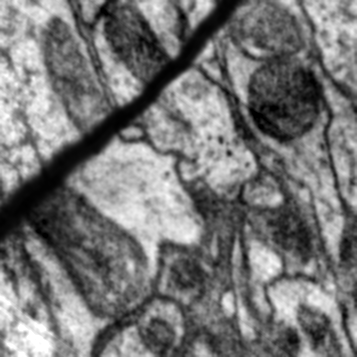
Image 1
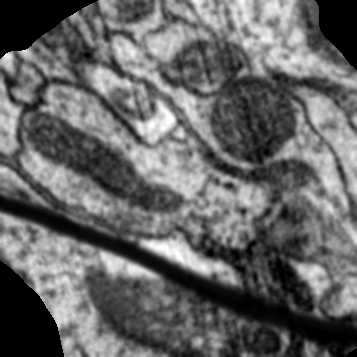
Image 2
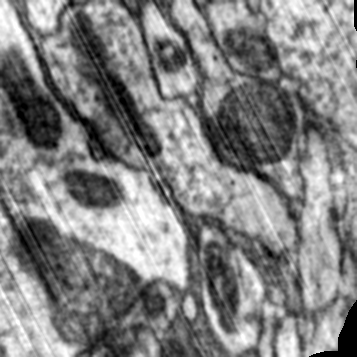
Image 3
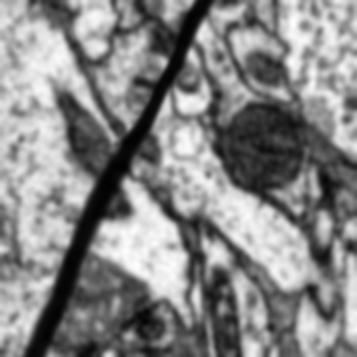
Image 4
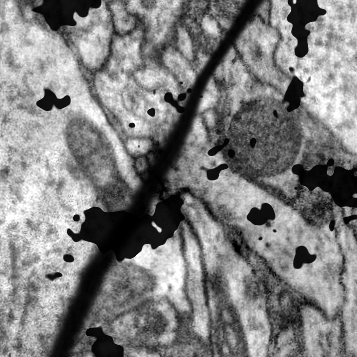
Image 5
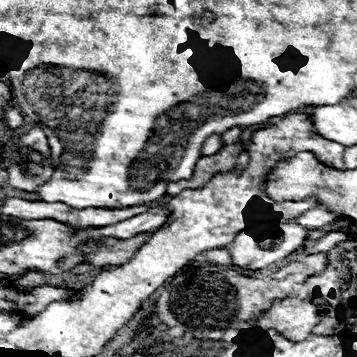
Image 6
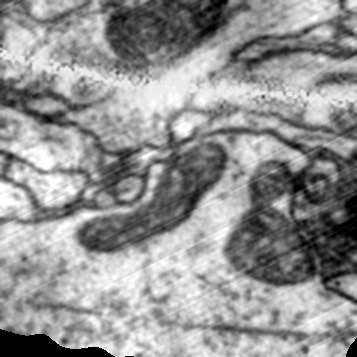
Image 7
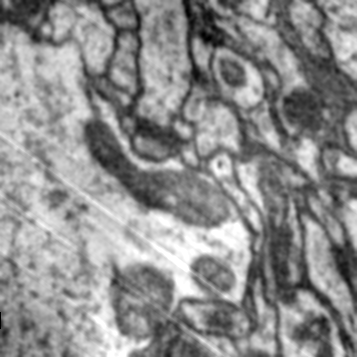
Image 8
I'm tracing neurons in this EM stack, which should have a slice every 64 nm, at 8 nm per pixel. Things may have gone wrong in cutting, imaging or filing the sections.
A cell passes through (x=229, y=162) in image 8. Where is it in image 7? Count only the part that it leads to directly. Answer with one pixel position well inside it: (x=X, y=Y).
(x=184, y=127)

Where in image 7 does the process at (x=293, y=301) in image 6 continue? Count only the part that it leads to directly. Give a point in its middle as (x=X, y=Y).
(x=48, y=0)

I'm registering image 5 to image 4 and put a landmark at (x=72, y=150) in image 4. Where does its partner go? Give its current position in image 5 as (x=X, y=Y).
(x=66, y=149)

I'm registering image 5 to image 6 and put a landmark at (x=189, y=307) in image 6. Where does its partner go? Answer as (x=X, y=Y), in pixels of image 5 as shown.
(x=274, y=150)

